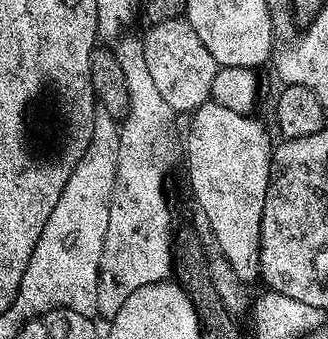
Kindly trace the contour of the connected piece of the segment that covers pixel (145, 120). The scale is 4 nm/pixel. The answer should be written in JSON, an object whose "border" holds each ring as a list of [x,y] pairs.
{"border":[[[135,40],[135,42],[123,42],[119,47],[113,50],[114,56],[117,60],[117,63],[121,66],[122,75],[125,76],[125,86],[128,88],[128,110],[127,117],[124,118],[119,126],[119,143],[117,144],[117,180],[113,184],[113,196],[111,197],[111,203],[109,204],[109,229],[105,231],[105,248],[101,252],[101,268],[99,269],[99,283],[97,284],[97,308],[98,315],[100,317],[105,317],[105,320],[110,320],[115,318],[117,312],[121,312],[121,304],[125,304],[125,300],[129,300],[129,296],[133,296],[133,292],[137,292],[137,288],[145,288],[145,284],[157,284],[158,282],[168,281],[172,277],[173,274],[173,230],[171,234],[171,206],[167,203],[167,190],[163,187],[163,173],[166,172],[167,169],[170,168],[171,165],[175,162],[175,157],[180,157],[181,147],[184,145],[185,138],[181,133],[181,126],[179,130],[179,122],[177,119],[177,112],[173,108],[169,108],[169,104],[165,104],[164,98],[161,96],[161,92],[157,92],[157,87],[155,85],[155,81],[153,80],[153,75],[149,72],[149,68],[145,65],[145,52],[143,51],[142,41]]]}

